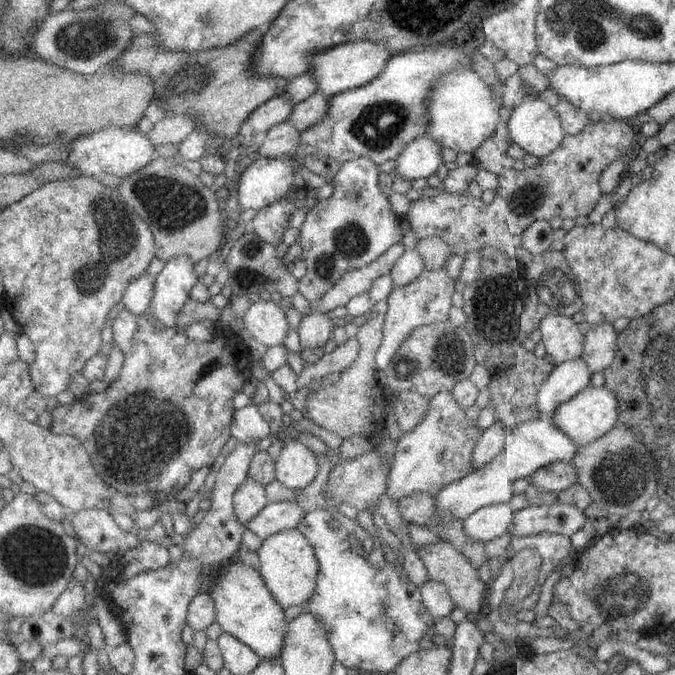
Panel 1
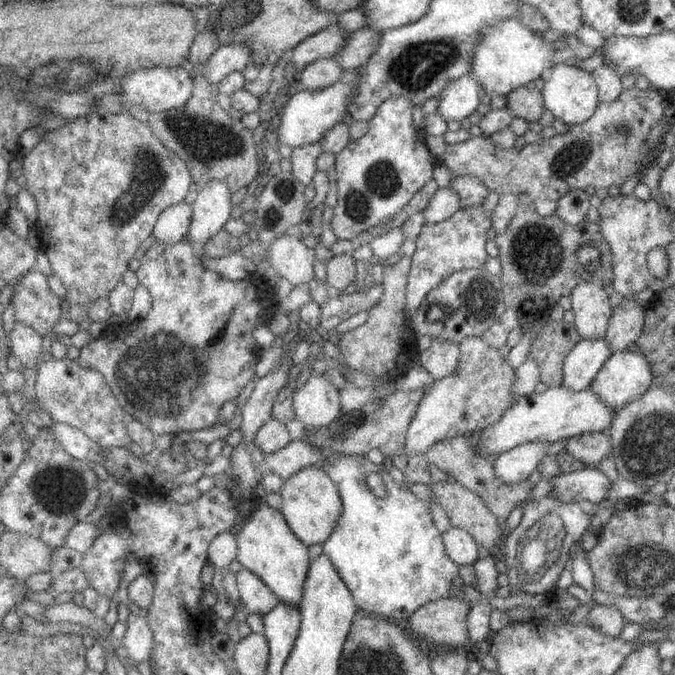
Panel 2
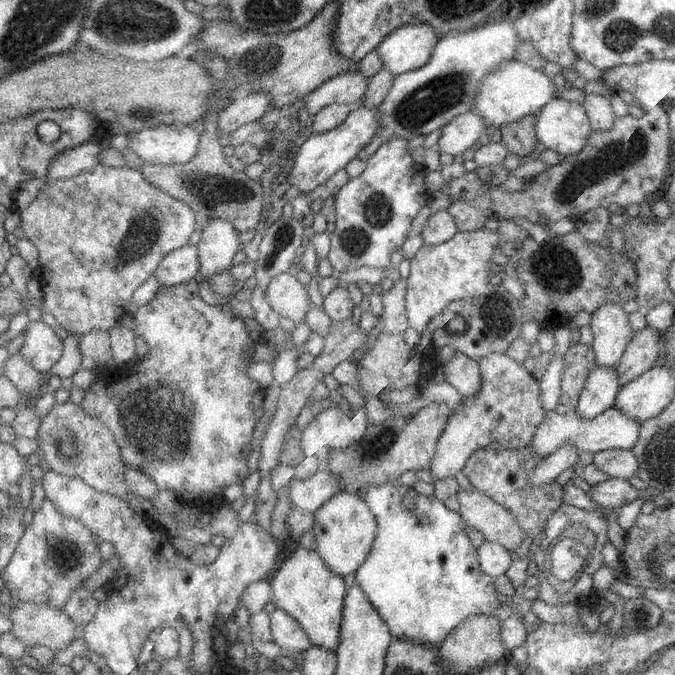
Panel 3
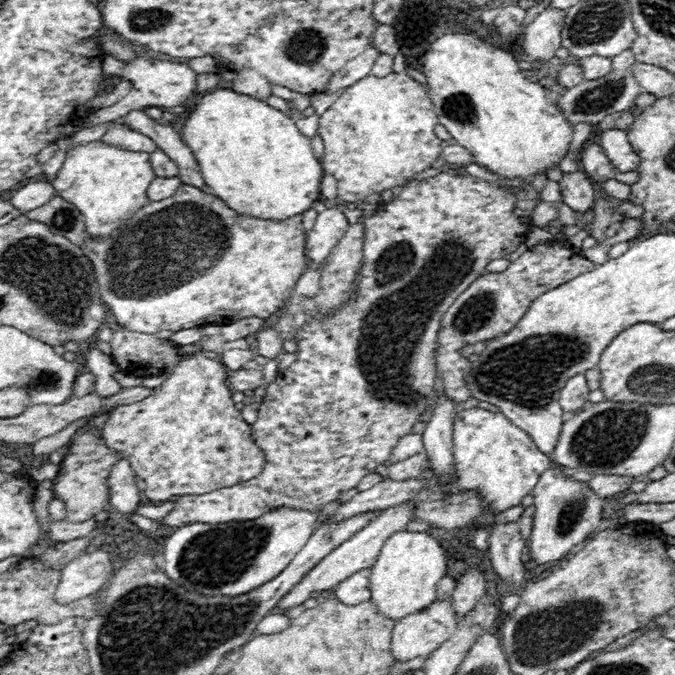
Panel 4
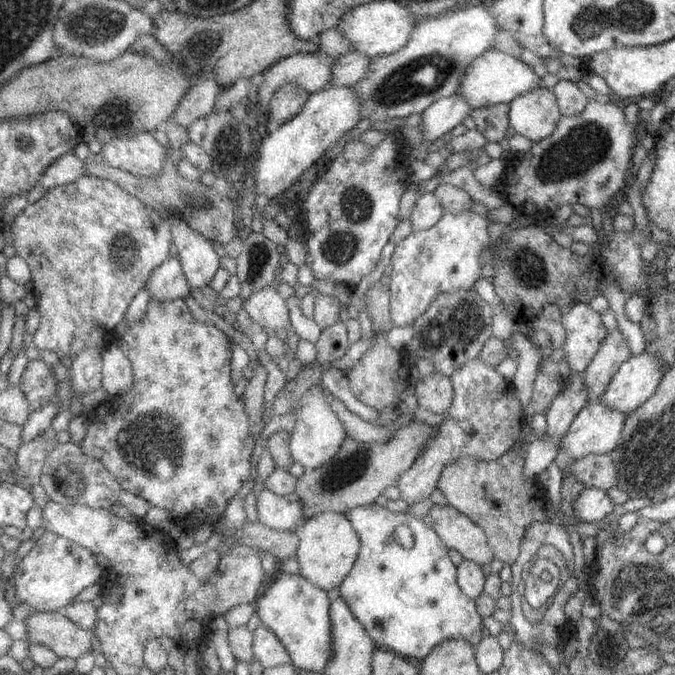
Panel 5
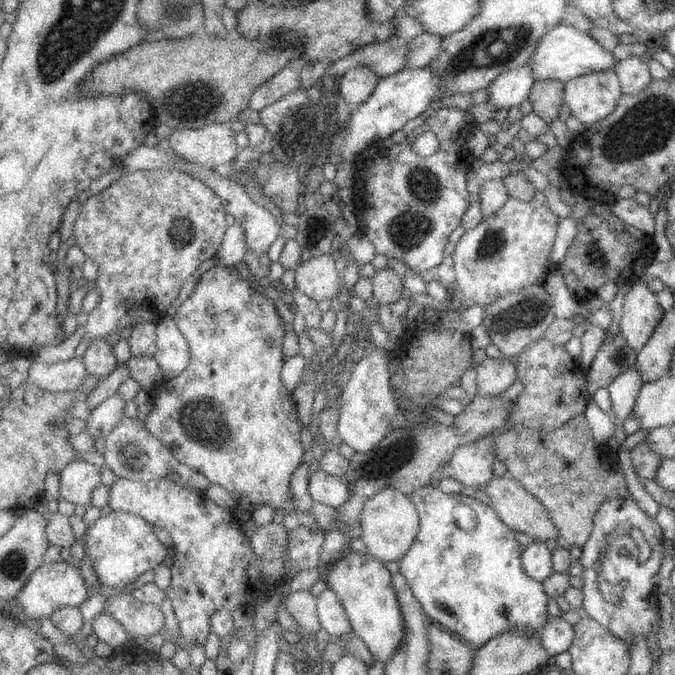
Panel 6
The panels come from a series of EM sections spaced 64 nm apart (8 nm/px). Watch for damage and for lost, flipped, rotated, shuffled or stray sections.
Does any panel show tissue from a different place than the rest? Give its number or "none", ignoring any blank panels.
4

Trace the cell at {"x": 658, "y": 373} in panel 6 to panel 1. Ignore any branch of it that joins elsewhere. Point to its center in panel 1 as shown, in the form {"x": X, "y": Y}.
{"x": 598, "y": 351}

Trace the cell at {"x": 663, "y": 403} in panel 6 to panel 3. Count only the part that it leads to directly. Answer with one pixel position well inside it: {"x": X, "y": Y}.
{"x": 610, "y": 430}

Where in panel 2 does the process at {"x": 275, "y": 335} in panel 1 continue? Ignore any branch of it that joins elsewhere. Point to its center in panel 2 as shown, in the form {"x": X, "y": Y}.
{"x": 291, "y": 258}

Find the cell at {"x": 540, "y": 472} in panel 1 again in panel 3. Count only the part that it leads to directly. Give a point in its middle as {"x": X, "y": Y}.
{"x": 619, "y": 463}

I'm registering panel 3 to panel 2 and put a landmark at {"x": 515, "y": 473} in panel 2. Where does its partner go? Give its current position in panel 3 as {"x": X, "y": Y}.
{"x": 541, "y": 486}

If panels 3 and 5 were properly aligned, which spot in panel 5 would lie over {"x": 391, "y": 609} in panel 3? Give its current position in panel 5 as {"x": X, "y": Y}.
{"x": 377, "y": 622}

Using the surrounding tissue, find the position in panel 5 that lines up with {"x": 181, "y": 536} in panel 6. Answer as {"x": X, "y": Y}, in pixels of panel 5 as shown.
{"x": 115, "y": 559}

